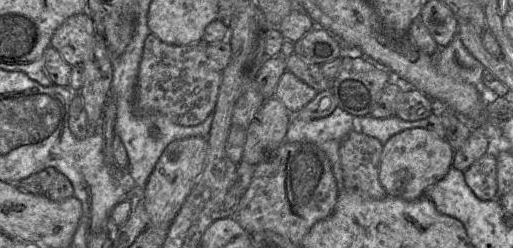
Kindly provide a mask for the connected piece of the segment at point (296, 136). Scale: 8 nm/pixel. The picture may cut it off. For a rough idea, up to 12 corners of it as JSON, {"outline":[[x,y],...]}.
{"outline":[[340,106],[327,117],[292,117],[285,142],[322,149],[339,194],[342,140],[355,130],[355,116]]}

